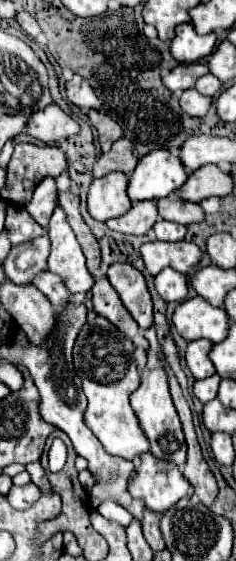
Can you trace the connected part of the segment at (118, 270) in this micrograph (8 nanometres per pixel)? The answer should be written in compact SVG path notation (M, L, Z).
M113 263L107 277L139 327L149 329L153 325L153 301L143 273L129 263Z

